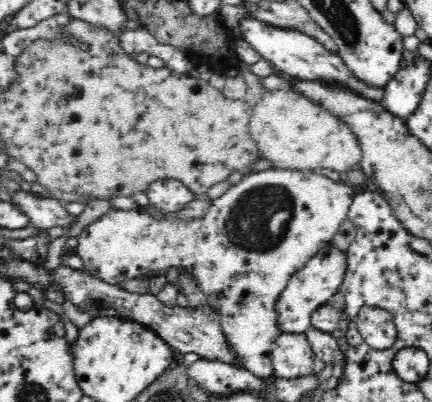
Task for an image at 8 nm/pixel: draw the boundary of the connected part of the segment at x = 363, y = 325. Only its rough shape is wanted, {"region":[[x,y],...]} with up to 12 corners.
{"region":[[364,306],[355,323],[361,341],[377,350],[397,338],[393,315]]}

